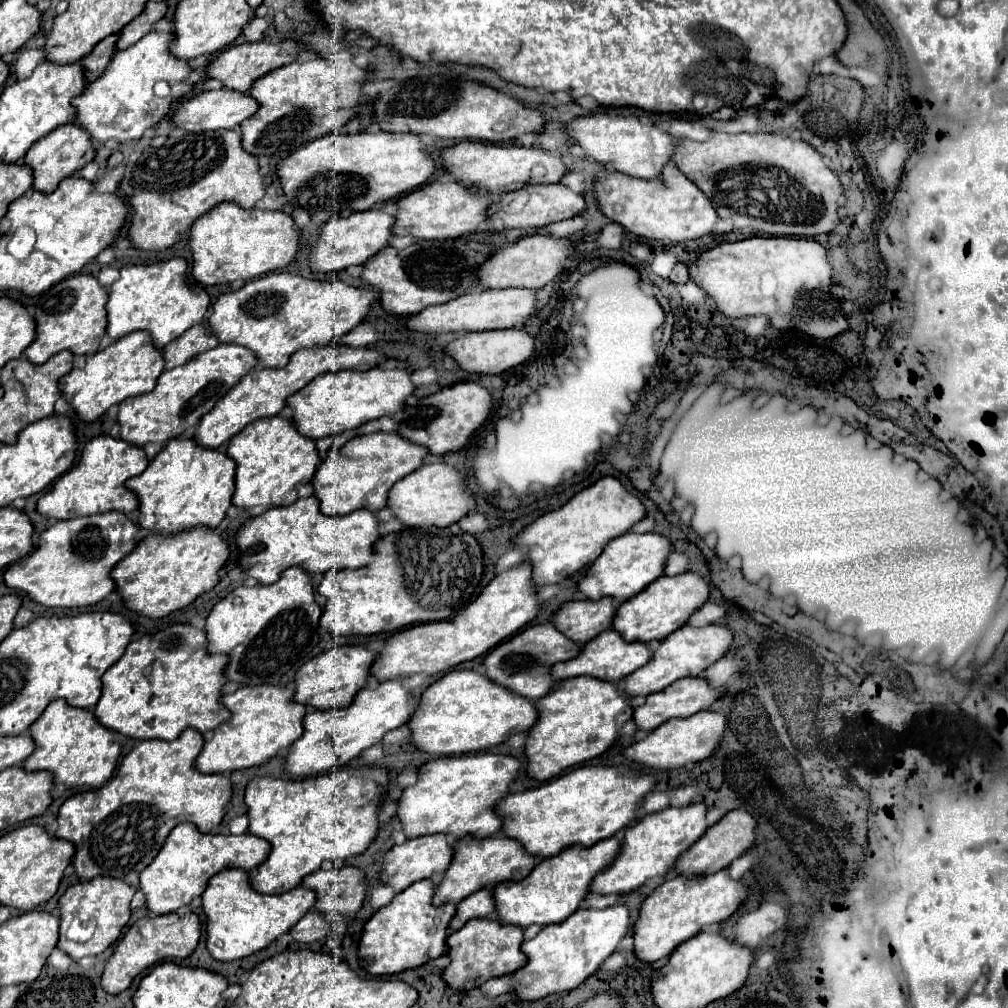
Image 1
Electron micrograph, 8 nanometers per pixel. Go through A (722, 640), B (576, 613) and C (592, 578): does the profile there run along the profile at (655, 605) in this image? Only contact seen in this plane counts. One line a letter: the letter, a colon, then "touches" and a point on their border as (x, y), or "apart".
A: touches (673, 631)
B: touches (614, 616)
C: touches (642, 590)

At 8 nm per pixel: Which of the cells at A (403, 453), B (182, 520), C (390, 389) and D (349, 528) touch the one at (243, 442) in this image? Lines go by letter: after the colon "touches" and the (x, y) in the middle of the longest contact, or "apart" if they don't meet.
A: touches (314, 472)
B: touches (233, 473)
C: touches (298, 431)
D: touches (283, 505)

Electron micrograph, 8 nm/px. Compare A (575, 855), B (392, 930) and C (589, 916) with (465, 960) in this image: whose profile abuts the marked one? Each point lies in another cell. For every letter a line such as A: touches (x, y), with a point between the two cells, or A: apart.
A: touches (508, 924)
B: touches (446, 943)
C: touches (524, 955)

